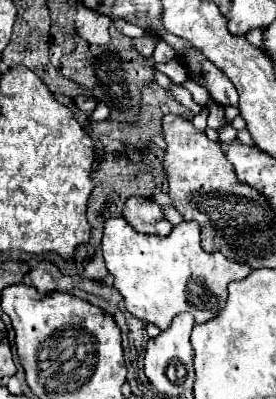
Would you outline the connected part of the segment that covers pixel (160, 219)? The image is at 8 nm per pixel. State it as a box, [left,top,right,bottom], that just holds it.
[124,197,172,235]

